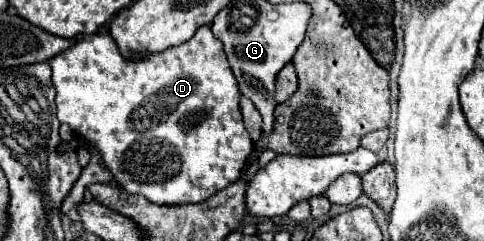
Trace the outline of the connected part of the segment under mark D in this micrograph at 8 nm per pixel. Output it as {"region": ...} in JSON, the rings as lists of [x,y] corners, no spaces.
{"region":[[[201,26],[195,32],[195,36],[181,46],[173,46],[173,48],[167,48],[159,54],[151,54],[151,56],[143,56],[143,58],[131,58],[131,60],[127,60],[127,58],[123,58],[123,54],[119,54],[117,42],[111,36],[93,34],[93,36],[81,36],[79,40],[69,50],[65,50],[65,52],[61,52],[61,54],[57,54],[49,60],[49,64],[53,68],[53,86],[57,90],[57,100],[55,100],[57,102],[57,118],[59,118],[59,122],[69,124],[71,130],[77,136],[87,140],[101,154],[101,160],[105,162],[105,166],[113,174],[113,180],[125,192],[141,194],[153,204],[179,206],[179,204],[189,204],[189,202],[203,202],[209,196],[213,196],[215,192],[223,190],[225,186],[229,186],[231,182],[241,178],[241,170],[245,168],[247,158],[253,152],[253,142],[247,134],[247,128],[245,128],[245,122],[243,122],[243,116],[241,116],[237,80],[235,80],[233,72],[229,70],[221,42],[217,42],[217,38],[213,36],[209,26]]]}

